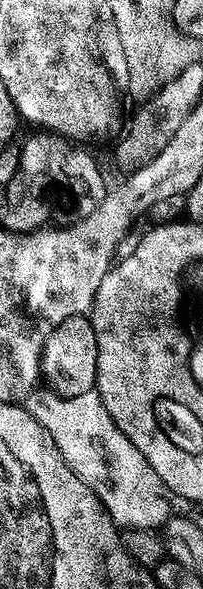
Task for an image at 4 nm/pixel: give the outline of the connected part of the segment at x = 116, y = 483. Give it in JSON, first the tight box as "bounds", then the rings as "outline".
{"bounds":[23,389,187,529],"outline":[[[52,389],[33,390],[24,400],[23,406],[26,411],[39,421],[39,425],[55,441],[62,457],[67,461],[67,465],[77,474],[83,482],[97,494],[97,499],[105,506],[105,514],[113,518],[114,523],[121,529],[153,529],[164,524],[165,520],[172,515],[185,515],[187,509],[186,500],[179,495],[174,495],[166,487],[165,482],[151,469],[147,457],[131,445],[131,441],[115,425],[111,413],[107,413],[107,405],[103,405],[101,395],[97,390],[87,393],[79,393],[79,397],[66,397],[58,395]]]}

